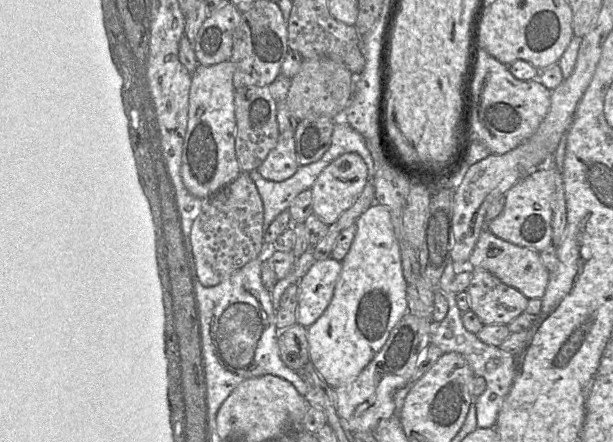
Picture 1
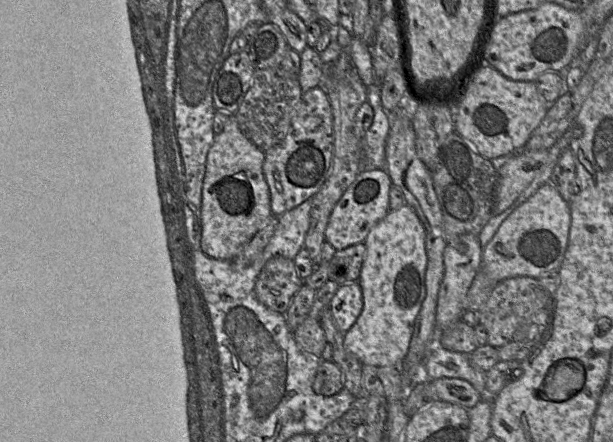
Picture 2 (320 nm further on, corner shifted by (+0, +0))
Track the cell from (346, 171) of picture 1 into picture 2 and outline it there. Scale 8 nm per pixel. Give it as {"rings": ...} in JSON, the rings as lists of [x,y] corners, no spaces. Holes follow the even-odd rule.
{"rings":[[[384,168],[364,170],[357,175],[334,206],[325,230],[326,241],[336,251],[365,242],[371,229],[390,211],[391,185],[391,178]]]}

